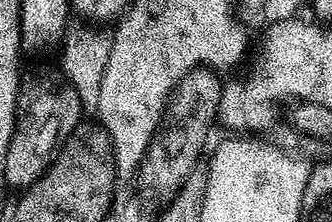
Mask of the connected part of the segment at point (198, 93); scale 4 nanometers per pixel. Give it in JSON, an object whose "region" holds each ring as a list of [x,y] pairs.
{"region":[[[195,67],[183,80],[176,85],[171,92],[170,100],[165,112],[165,125],[160,126],[155,136],[151,138],[151,144],[147,150],[147,155],[141,161],[137,172],[137,180],[151,195],[156,195],[162,201],[170,200],[171,196],[179,191],[179,186],[189,177],[191,171],[196,170],[199,154],[203,151],[203,142],[207,139],[207,130],[211,123],[216,122],[221,93],[223,92],[224,80],[210,67]]]}

